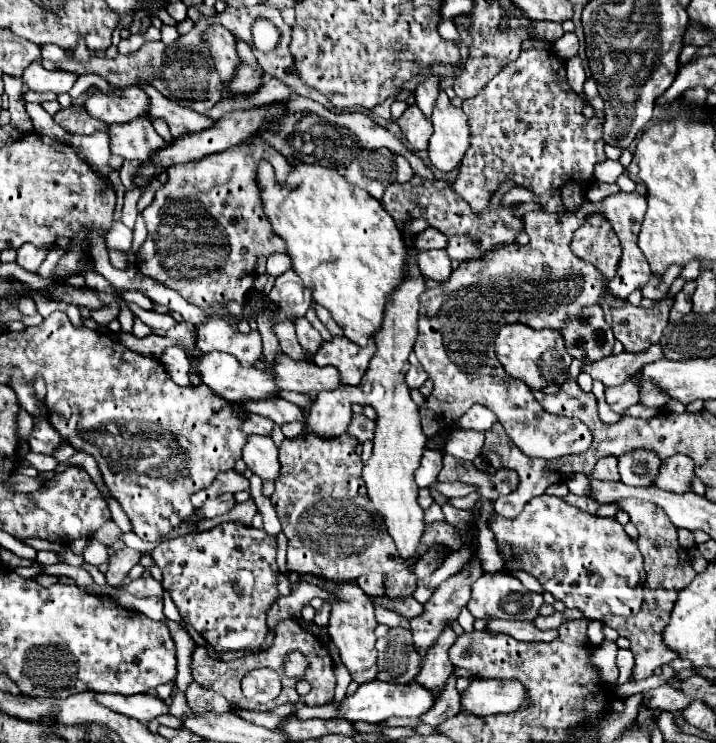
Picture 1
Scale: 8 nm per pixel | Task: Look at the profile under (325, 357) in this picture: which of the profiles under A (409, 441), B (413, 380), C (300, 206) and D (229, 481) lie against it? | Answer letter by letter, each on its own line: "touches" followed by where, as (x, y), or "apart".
A: touches (367, 366)
B: apart
C: touches (355, 344)
D: apart

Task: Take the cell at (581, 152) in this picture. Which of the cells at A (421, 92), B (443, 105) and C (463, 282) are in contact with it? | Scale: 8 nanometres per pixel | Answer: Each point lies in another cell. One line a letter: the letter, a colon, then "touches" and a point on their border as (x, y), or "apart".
A: apart
B: touches (469, 134)
C: touches (565, 211)

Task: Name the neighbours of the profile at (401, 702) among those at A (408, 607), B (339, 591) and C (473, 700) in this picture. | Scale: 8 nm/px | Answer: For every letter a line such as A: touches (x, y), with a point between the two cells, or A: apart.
A: apart
B: touches (367, 682)
C: apart

